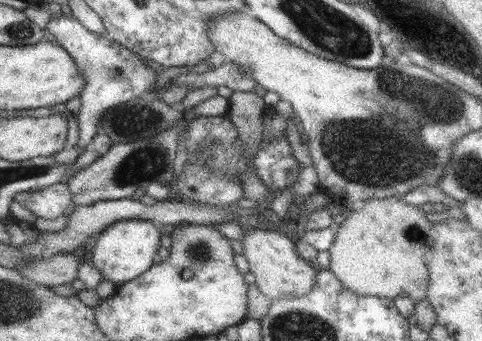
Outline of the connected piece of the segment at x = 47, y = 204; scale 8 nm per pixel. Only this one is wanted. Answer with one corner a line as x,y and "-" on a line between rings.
60,182
38,192
21,192
18,200
32,210
38,218
54,220
70,214
75,205
75,196
69,183

